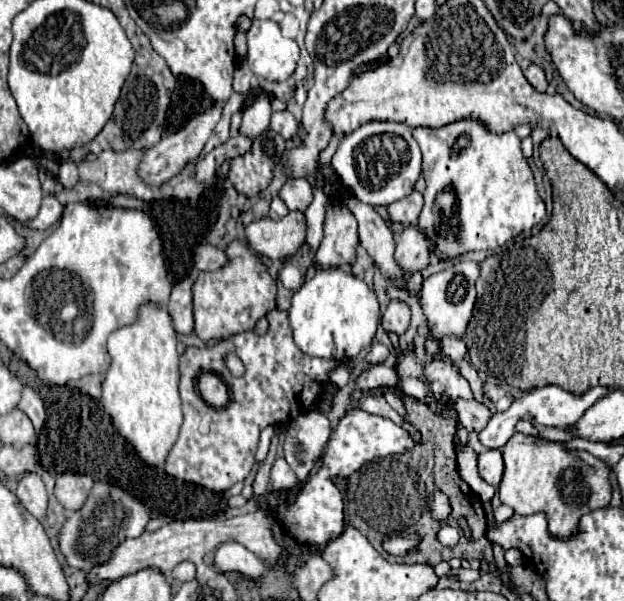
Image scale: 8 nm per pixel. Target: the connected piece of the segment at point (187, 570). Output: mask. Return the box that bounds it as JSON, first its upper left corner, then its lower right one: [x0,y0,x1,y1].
[172,561,196,581]

